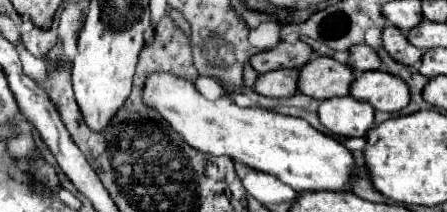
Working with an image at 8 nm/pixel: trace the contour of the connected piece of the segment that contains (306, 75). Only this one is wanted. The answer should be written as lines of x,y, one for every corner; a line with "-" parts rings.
315,56
307,66
301,68
299,92
317,100
347,96
353,80
355,72
351,66
341,64
331,56

